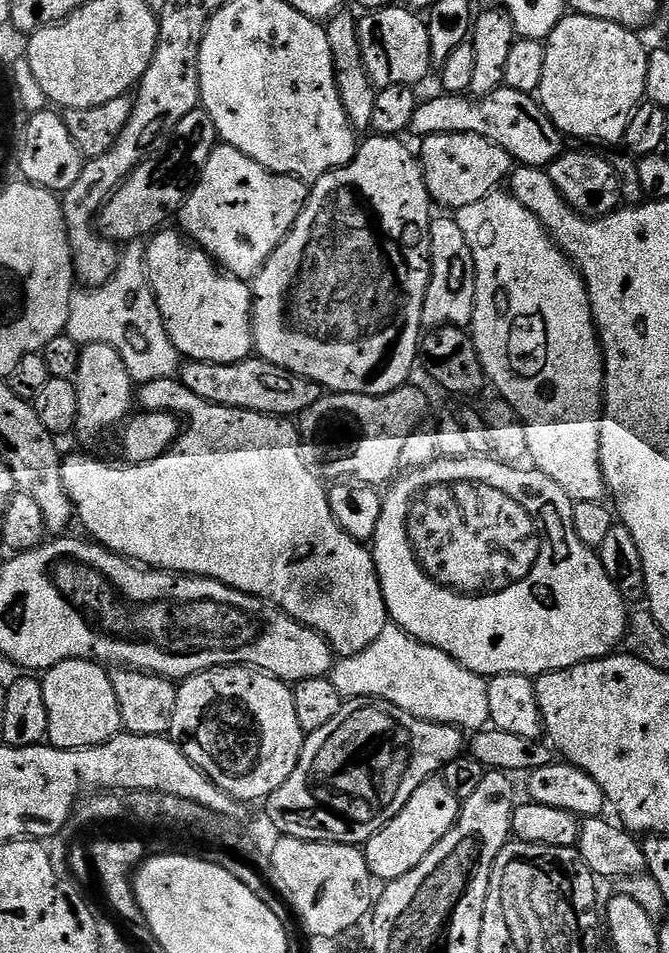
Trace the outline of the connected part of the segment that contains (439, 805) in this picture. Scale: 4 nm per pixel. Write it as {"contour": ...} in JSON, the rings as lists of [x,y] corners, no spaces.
{"contour":[[[443,778],[422,782],[399,814],[363,845],[362,851],[373,877],[387,882],[402,878],[402,874],[410,874],[410,870],[414,870],[414,866],[418,866],[418,862],[422,862],[422,858],[426,858],[426,854],[430,854],[430,850],[434,850],[434,846],[438,846],[438,842],[442,842],[442,838],[446,838],[449,830],[456,825],[461,803],[461,800],[454,798],[454,794],[450,794]]]}

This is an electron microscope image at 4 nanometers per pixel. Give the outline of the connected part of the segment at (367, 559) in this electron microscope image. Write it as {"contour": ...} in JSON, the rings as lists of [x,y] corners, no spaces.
{"contour":[[[170,376],[139,385],[138,404],[144,410],[174,412],[186,423],[183,425],[176,443],[172,445],[172,451],[167,452],[162,458],[158,458],[154,464],[130,464],[127,462],[107,464],[104,460],[91,460],[88,456],[65,455],[63,457],[62,478],[64,485],[72,499],[75,519],[78,524],[80,520],[81,526],[89,532],[85,533],[95,543],[104,545],[108,551],[115,552],[117,556],[123,556],[125,560],[135,562],[137,565],[173,574],[202,576],[230,586],[239,592],[256,596],[260,600],[266,600],[275,608],[282,609],[287,616],[294,618],[299,624],[305,624],[323,636],[337,657],[353,656],[366,650],[366,646],[373,644],[378,638],[378,634],[382,634],[382,630],[389,627],[390,624],[386,602],[382,598],[382,586],[378,582],[378,574],[374,566],[374,558],[371,551],[361,541],[350,538],[350,534],[346,534],[346,530],[342,530],[342,526],[336,521],[328,501],[329,489],[326,487],[325,481],[317,475],[309,461],[309,465],[304,461],[305,449],[302,447],[297,425],[288,418],[267,416],[241,408],[227,408],[221,404],[211,404],[198,398],[198,394],[186,390],[186,386],[180,379]]]}

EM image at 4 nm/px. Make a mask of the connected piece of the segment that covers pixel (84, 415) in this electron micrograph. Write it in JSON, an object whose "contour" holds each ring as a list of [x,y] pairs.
{"contour":[[[86,344],[80,349],[80,361],[74,377],[78,390],[78,418],[75,431],[84,436],[100,436],[111,424],[128,419],[134,408],[134,381],[126,370],[126,362],[105,344]]]}

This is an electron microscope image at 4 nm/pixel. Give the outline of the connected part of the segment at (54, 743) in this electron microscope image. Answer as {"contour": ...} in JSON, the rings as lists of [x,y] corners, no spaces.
{"contour":[[[95,660],[58,662],[43,673],[42,683],[48,719],[47,743],[51,747],[93,748],[121,735],[122,714],[118,710],[112,677],[103,663]]]}

